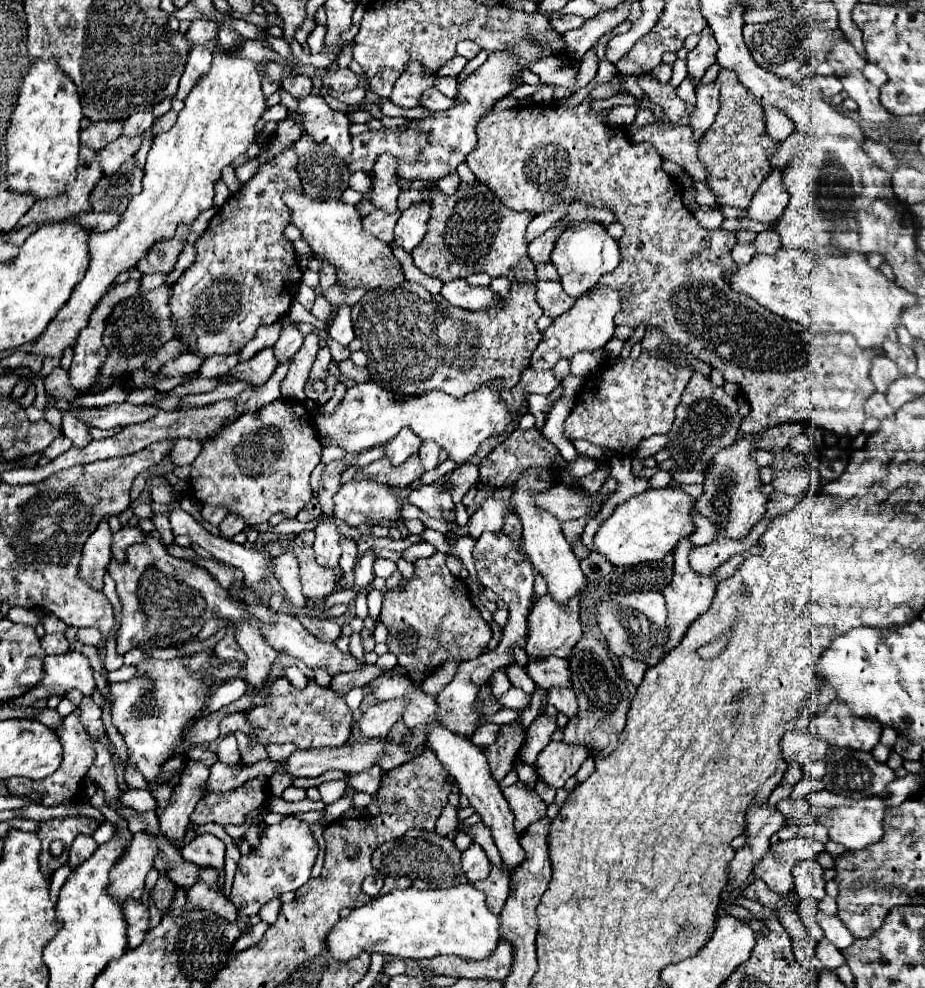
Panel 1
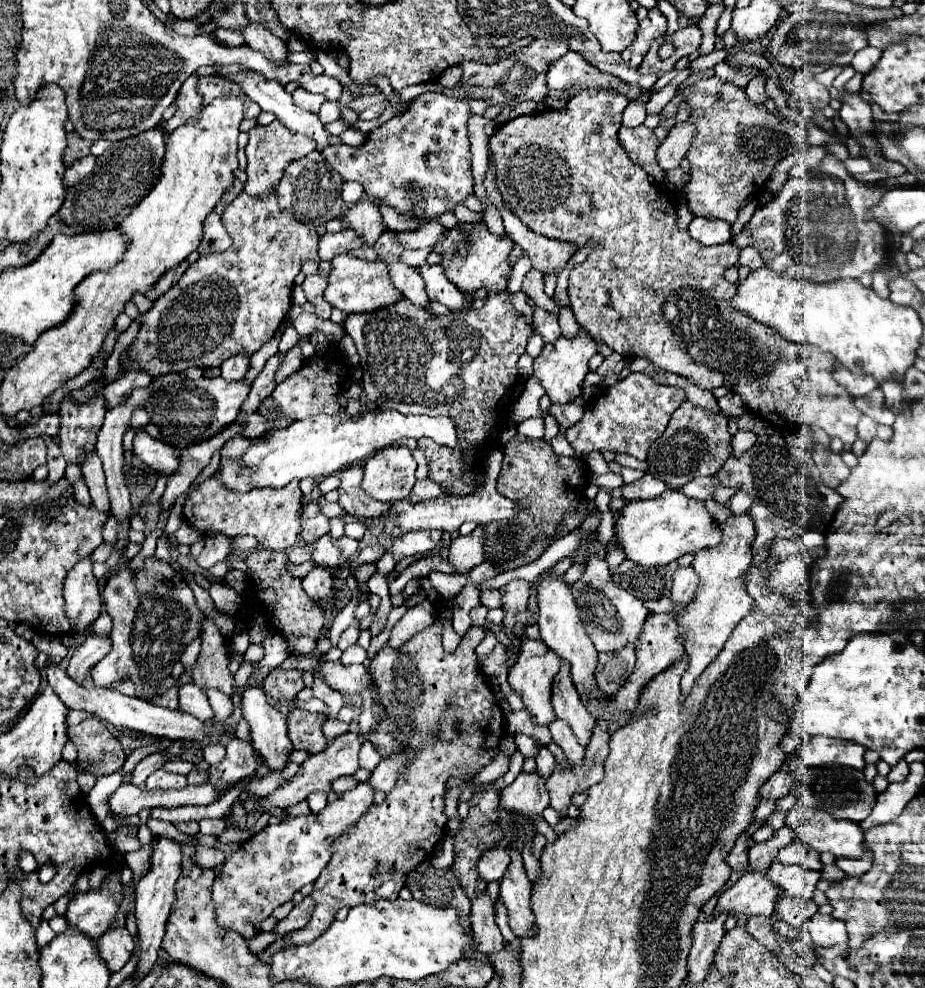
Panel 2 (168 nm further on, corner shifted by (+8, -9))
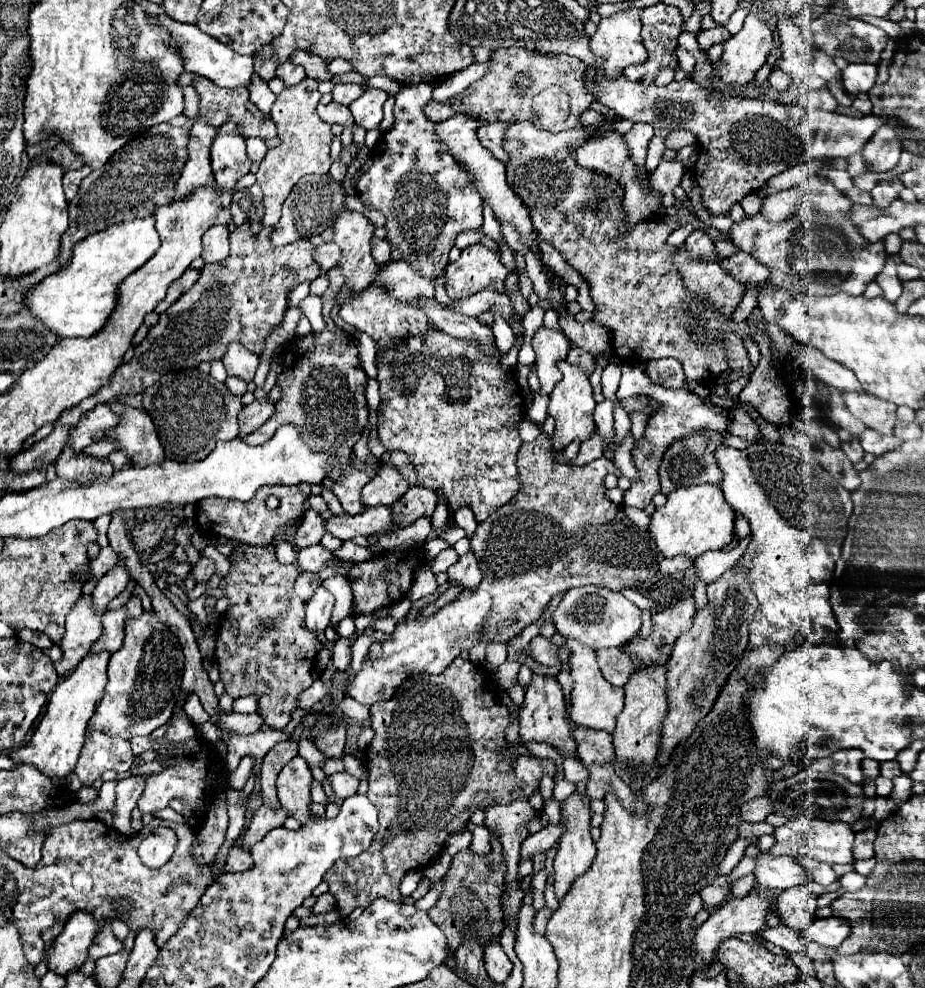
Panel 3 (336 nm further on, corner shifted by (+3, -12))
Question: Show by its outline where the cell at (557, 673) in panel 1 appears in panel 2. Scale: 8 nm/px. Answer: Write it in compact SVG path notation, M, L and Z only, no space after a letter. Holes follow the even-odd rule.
M562 661L558 675L554 677L552 685L552 703L556 717L564 719L574 735L578 737L578 743L582 747L588 745L588 737L592 737L592 727L596 725L596 719L588 713L588 709L580 703L580 697L576 695L576 687L570 679L570 663Z

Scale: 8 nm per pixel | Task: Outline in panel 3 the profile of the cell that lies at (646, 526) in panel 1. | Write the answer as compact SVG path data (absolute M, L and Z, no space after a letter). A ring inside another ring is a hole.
M699 484L689 488L677 488L667 494L665 506L655 508L655 512L651 514L649 534L665 558L687 556L691 560L697 560L701 554L709 550L721 550L731 542L733 520L735 512L727 506L719 486Z

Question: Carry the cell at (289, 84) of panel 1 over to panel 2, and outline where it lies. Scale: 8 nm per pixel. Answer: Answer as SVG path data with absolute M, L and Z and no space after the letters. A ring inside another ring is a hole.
M296 89L292 93L294 97L294 103L304 109L304 111L310 111L310 113L318 113L320 111L320 105L324 103L324 95L314 95L314 93L308 93L304 89Z

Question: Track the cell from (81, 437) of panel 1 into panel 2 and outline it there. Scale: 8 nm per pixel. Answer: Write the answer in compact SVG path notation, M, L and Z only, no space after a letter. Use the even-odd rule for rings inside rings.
M92 453L92 455L90 455L90 461L86 461L80 469L82 469L84 481L86 481L88 489L90 489L92 503L98 507L98 511L108 513L108 511L110 511L110 501L108 501L108 491L106 491L104 471L102 471L100 459Z

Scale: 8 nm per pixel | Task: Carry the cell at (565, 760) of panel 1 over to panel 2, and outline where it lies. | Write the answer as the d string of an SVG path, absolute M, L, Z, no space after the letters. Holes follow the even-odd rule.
M520 773L506 789L500 791L500 807L530 821L548 807L546 781L538 773Z

